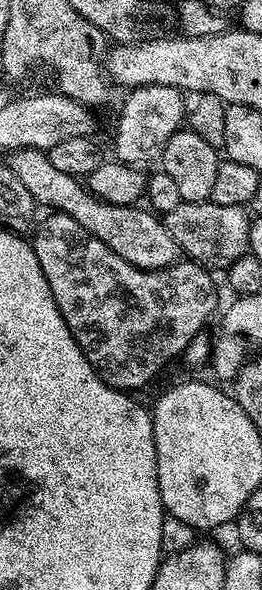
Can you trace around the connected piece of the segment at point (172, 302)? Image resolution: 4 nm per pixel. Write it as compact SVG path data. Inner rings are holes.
M50 212L47 215L43 222L41 219L37 223L36 229L32 234L32 245L36 252L36 260L40 260L40 268L44 268L44 280L48 280L48 288L52 288L52 296L56 300L56 308L60 308L60 316L64 316L64 324L68 324L76 344L84 352L88 364L92 364L92 368L113 390L138 392L134 390L148 385L173 358L181 359L185 355L191 340L207 329L205 327L206 321L213 316L214 309L216 309L215 314L219 309L218 290L214 287L213 276L215 275L206 267L199 266L191 260L179 260L173 266L166 266L162 270L141 270L132 264L128 264L128 260L120 260L120 256L116 256L116 252L112 252L112 248L108 248L108 244L96 240L87 230L80 228L80 224L76 224L76 220L72 220L72 216L57 212Z

